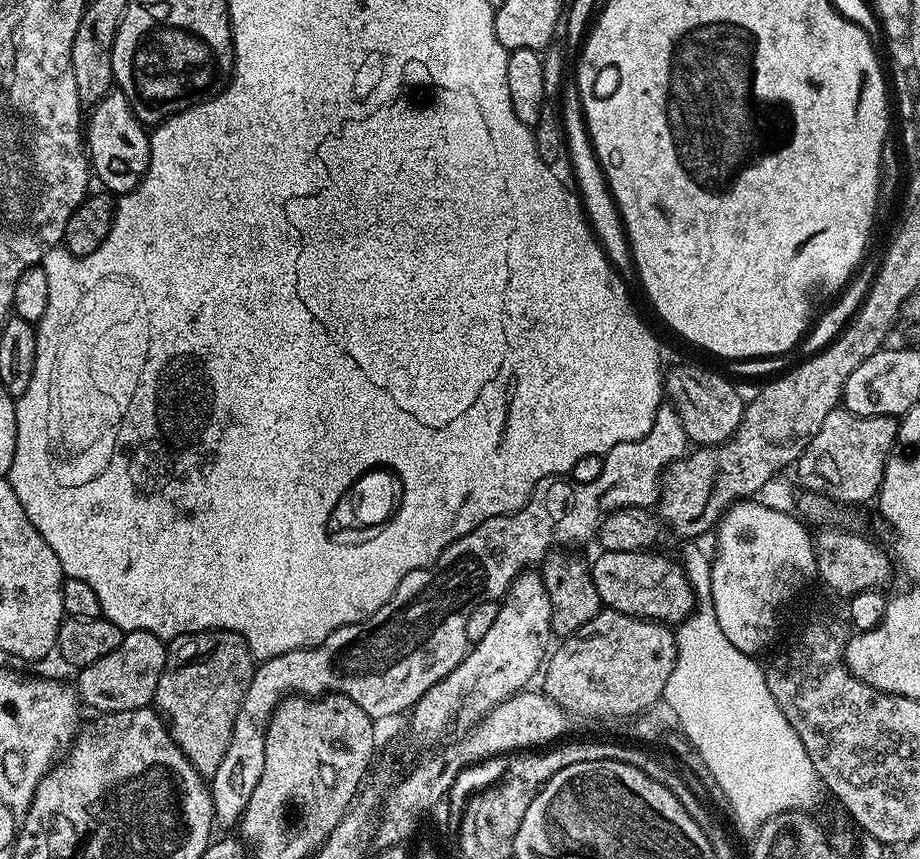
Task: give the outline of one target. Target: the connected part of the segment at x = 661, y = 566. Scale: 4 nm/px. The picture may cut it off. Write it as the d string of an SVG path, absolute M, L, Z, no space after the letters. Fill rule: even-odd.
M656 550L601 551L600 557L596 561L593 559L590 564L594 590L598 590L601 605L614 612L639 616L641 620L651 620L669 626L679 626L691 612L695 612L698 601L687 571L658 553Z

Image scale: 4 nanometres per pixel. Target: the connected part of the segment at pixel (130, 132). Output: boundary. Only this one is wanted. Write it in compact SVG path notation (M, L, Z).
M112 90L102 97L91 109L92 117L86 120L86 155L90 161L91 171L105 184L107 191L112 194L123 194L137 187L146 174L150 164L150 132L140 119L130 110L130 102L118 90Z

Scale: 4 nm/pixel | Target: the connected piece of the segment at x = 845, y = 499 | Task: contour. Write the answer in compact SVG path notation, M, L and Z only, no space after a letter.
M838 406L808 439L806 450L794 465L803 487L810 492L827 494L837 505L864 504L877 499L884 480L888 455L896 445L897 417L859 416Z

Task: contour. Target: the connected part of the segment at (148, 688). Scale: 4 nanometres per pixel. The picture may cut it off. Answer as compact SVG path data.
M125 632L122 642L106 658L79 669L74 687L83 703L100 714L138 710L149 707L156 699L158 678L164 673L168 657L165 641L149 632Z

